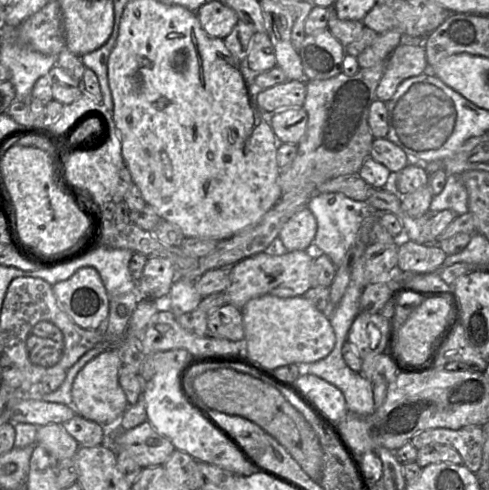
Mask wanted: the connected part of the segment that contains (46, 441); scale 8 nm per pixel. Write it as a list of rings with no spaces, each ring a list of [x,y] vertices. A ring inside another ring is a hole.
[[[47,424],[38,427],[36,442],[56,461],[74,458],[80,447],[62,424]]]

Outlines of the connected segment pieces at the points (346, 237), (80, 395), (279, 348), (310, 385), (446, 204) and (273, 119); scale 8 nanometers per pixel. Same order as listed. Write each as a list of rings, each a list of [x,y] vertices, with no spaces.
[[[315,192],[307,206],[317,222],[317,231],[313,241],[314,252],[326,254],[337,268],[353,246],[362,222],[368,216],[376,213],[366,201],[353,200],[339,192]]]
[[[117,348],[106,350],[84,366],[76,376],[72,388],[72,407],[78,415],[102,426],[118,424],[129,405],[119,383],[119,372],[122,366]]]
[[[263,295],[249,300],[241,313],[245,333],[244,353],[271,370],[288,364],[318,361],[334,348],[335,332],[328,312],[318,310],[303,296],[282,298]]]
[[[300,375],[295,384],[331,420],[340,422],[348,413],[342,392],[327,381],[312,375]]]
[[[449,174],[442,192],[431,200],[430,213],[445,209],[453,210],[457,215],[468,212],[468,194],[460,175]]]
[[[303,107],[284,108],[269,115],[269,122],[279,143],[298,145],[307,128],[308,114]]]

